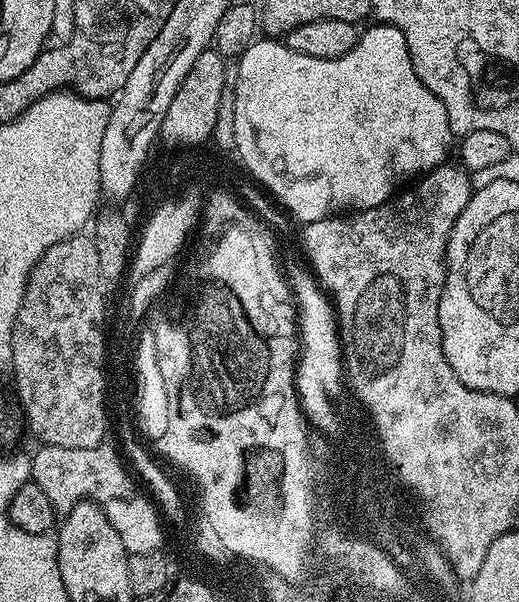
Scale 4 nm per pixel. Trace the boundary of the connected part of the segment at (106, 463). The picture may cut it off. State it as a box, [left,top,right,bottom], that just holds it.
[30,443,132,515]

